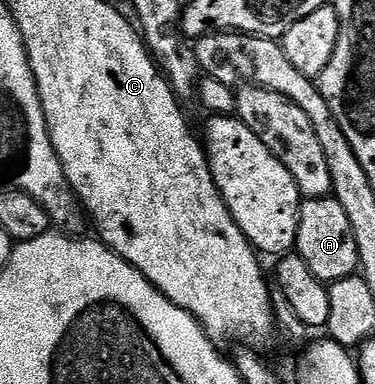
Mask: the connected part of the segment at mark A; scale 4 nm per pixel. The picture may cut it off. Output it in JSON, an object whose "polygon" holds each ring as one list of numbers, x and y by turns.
{"polygon":[[305,199,298,207,298,241,296,252,312,268,312,273,324,283,335,282,351,277,359,269,356,236,352,232,352,223,348,221,348,212,334,199]]}

